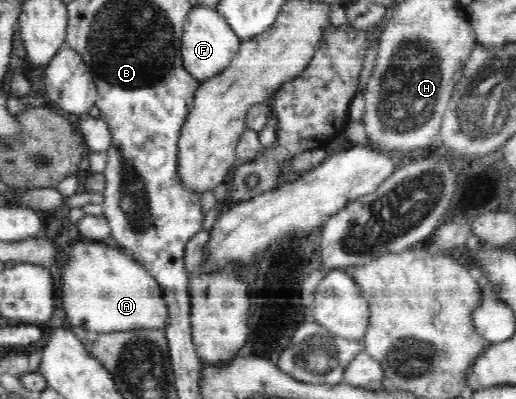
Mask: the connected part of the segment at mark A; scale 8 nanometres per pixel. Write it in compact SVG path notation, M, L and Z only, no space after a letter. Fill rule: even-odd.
M73 243L71 249L65 249L65 261L57 291L62 293L59 300L66 313L67 325L83 327L98 335L135 329L165 331L167 304L163 289L145 267L128 259L121 248Z

